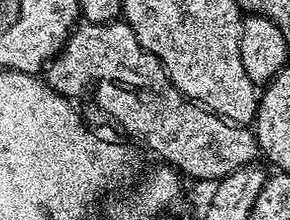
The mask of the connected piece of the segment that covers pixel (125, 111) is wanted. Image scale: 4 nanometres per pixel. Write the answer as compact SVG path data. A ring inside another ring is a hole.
M87 22L81 23L79 27L73 31L69 36L68 41L64 43L63 48L60 49L59 56L55 56L52 63L46 69L46 83L54 89L58 94L69 98L77 98L96 80L96 104L125 132L128 136L133 136L136 140L141 140L150 151L156 156L161 156L165 165L171 166L177 173L183 174L185 177L193 176L196 180L212 180L211 182L219 182L224 176L229 176L234 170L244 168L247 164L253 163L257 157L261 155L260 147L256 144L256 138L253 129L248 126L241 126L239 124L229 124L227 120L221 120L220 117L215 116L213 112L209 112L207 108L190 102L187 96L182 95L181 92L175 88L170 82L170 78L166 74L166 70L162 66L162 62L154 54L150 54L142 46L142 42L138 42L138 38L134 34L134 30L129 24L123 22L113 22L110 24L90 24Z

